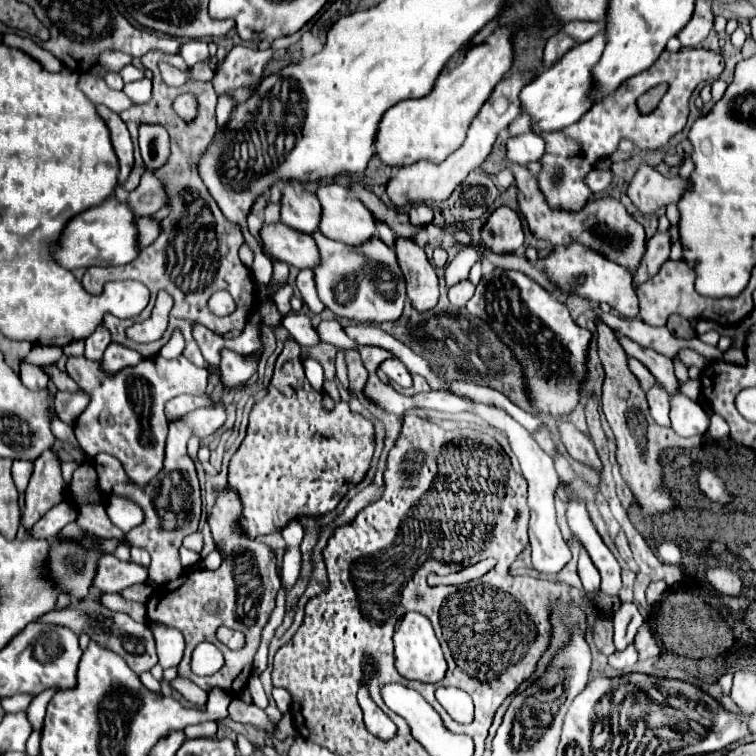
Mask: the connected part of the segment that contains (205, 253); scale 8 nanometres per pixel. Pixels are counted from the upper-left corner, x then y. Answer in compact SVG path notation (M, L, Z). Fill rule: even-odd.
M152 51L152 53L146 53L142 59L142 65L146 65L152 73L154 73L154 89L152 89L152 101L150 103L144 103L144 105L138 105L138 107L130 107L126 109L124 113L120 113L122 121L126 123L130 135L132 135L132 141L134 141L134 155L136 155L136 163L134 163L134 169L128 177L128 181L124 183L126 189L136 189L138 187L138 181L144 173L144 161L140 157L140 149L138 149L138 127L142 123L160 123L162 127L166 127L166 131L170 133L170 145L172 145L172 153L166 161L166 165L162 165L160 169L154 171L154 175L160 179L162 187L164 187L164 193L166 193L166 207L168 207L168 217L160 221L160 235L158 239L148 245L146 249L140 251L140 255L130 261L128 265L120 265L120 267L88 267L84 277L82 277L82 285L88 293L102 293L104 291L104 285L110 283L110 281L120 281L120 279L138 279L140 283L144 283L148 289L150 289L150 303L148 307L136 317L136 319L118 319L114 315L104 315L104 325L110 329L112 333L112 341L116 343L122 343L130 349L136 349L142 353L142 357L152 357L158 353L158 349L162 349L162 345L168 341L172 329L180 327L182 333L184 333L184 339L186 339L186 349L184 349L184 357L190 359L194 365L198 367L206 367L206 363L202 361L200 357L200 349L198 345L194 345L194 341L188 341L192 339L192 327L194 325L204 325L208 329L212 329L214 333L218 335L226 335L228 331L234 331L234 329L244 329L246 325L246 319L248 319L248 311L254 307L256 299L258 299L258 287L254 283L254 277L252 277L252 271L240 263L238 259L238 249L244 241L242 233L240 233L240 227L238 225L232 225L224 215L222 211L218 209L216 201L212 199L212 195L208 193L206 185L202 183L200 175L198 175L198 169L196 169L196 163L198 163L198 157L200 153L208 147L208 143L212 141L214 133L216 133L216 101L218 101L218 95L212 87L210 81L196 81L196 79L190 79L186 85L182 87L168 87L162 79L160 79L160 71L158 71L158 61L168 61L170 65L182 69L182 71L188 71L188 65L182 61L182 57L178 55L164 55L160 51ZM182 93L192 93L198 101L198 117L190 123L186 123L182 117L176 115L176 111L172 109L172 103L174 103L174 97L182 95ZM158 291L168 291L174 299L174 307L170 311L170 323L168 323L168 329L166 333L162 335L162 339L154 341L154 343L146 343L146 345L136 345L132 343L128 337L126 337L126 329L130 325L134 325L136 321L144 321L150 317L150 311L154 307L154 301L156 301L156 293ZM214 291L228 291L234 301L236 301L236 309L234 313L226 315L226 317L218 317L214 315L210 309L208 309L208 299Z

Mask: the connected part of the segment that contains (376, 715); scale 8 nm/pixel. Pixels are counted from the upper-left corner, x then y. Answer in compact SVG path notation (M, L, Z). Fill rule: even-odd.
M366 681L362 683L360 691L358 691L358 703L362 707L362 713L364 713L364 723L366 723L366 729L376 735L378 739L382 741L388 741L388 739L394 739L398 729L396 725L382 713L382 709L372 701L370 693L368 693L368 685Z

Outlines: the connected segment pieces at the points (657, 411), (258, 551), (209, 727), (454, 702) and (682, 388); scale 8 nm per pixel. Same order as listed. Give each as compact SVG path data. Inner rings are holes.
M654 385L648 393L648 405L650 405L650 415L652 419L662 425L662 427L670 427L670 395L666 393L666 389L662 385Z
M218 487L216 503L208 515L208 523L210 523L214 541L222 553L222 565L216 571L194 569L190 573L184 573L176 581L156 587L152 593L156 597L150 595L149 601L151 602L146 604L150 625L159 623L172 629L178 629L184 635L186 651L184 651L184 659L178 665L178 677L186 677L186 679L194 681L204 691L218 687L226 693L232 693L232 685L236 681L236 693L238 693L248 685L248 679L252 675L252 657L260 645L258 643L260 631L270 619L270 613L274 609L274 597L280 589L280 577L276 573L274 553L264 543L258 543L258 541L252 541L252 539L246 539L244 535L240 535L240 529L236 525L238 515L240 515L238 497L234 493L228 493L226 487ZM238 569L242 569L242 579L236 573ZM220 625L242 631L246 635L246 647L240 651L228 651L228 647L224 647L216 639L216 629ZM202 641L216 643L226 657L224 667L212 677L198 677L190 671L192 649Z
M206 721L206 723L198 723L198 725L188 725L184 729L186 737L214 737L216 735L216 723L214 721Z
M440 687L436 691L436 699L448 711L448 715L452 719L456 719L458 723L472 721L474 705L472 705L472 697L466 691L462 691L458 687Z
M689 379L687 382L679 381L679 391L694 401L699 401L702 397L702 387L700 381Z

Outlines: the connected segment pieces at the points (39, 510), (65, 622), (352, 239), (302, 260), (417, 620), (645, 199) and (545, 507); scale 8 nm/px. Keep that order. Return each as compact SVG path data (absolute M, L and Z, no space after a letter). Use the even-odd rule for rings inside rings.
M44 451L34 461L34 471L26 489L26 509L22 523L30 529L46 511L58 505L64 497L64 479L60 475L58 457L52 451Z
M84 597L84 599L74 601L72 605L64 607L64 609L54 609L54 611L42 615L38 621L40 621L40 623L48 623L48 625L68 627L68 629L70 629L72 633L76 633L78 637L80 637L82 633L86 633L92 641L100 643L100 647L110 649L112 653L120 655L134 673L150 671L150 669L158 663L152 631L150 631L146 625L136 623L128 613L110 611L108 607L104 607L104 605L102 605L98 599L94 599L94 597Z
M340 183L324 185L318 189L318 199L322 203L320 233L324 237L356 247L374 237L374 213L346 187Z
M282 223L264 225L264 243L270 255L282 263L290 263L298 269L316 269L320 265L320 251L312 235L290 229Z
M406 613L402 617L400 627L394 633L394 655L396 655L396 669L406 679L422 683L438 683L446 673L446 659L434 635L432 623L428 621L428 617L420 613Z
M642 165L630 181L628 197L642 213L654 213L668 203L676 203L686 187L686 179L662 177L654 167Z
M436 391L438 397L434 401L435 410L443 411L444 413L474 411L482 421L486 421L488 425L492 427L498 427L502 429L508 439L510 439L510 445L512 445L512 451L514 455L518 457L520 461L520 467L522 467L522 473L528 481L528 507L530 507L530 527L528 527L528 533L530 533L530 545L532 545L532 565L534 569L538 571L544 571L544 573L558 573L572 557L558 525L556 525L556 509L554 509L554 491L558 487L558 475L556 475L556 469L554 469L554 461L548 453L544 453L538 443L530 437L530 433L520 425L516 423L512 417L508 417L508 413L504 413L502 409L496 409L496 407L488 407L488 405L482 405L482 403L468 403L460 397L442 391Z

